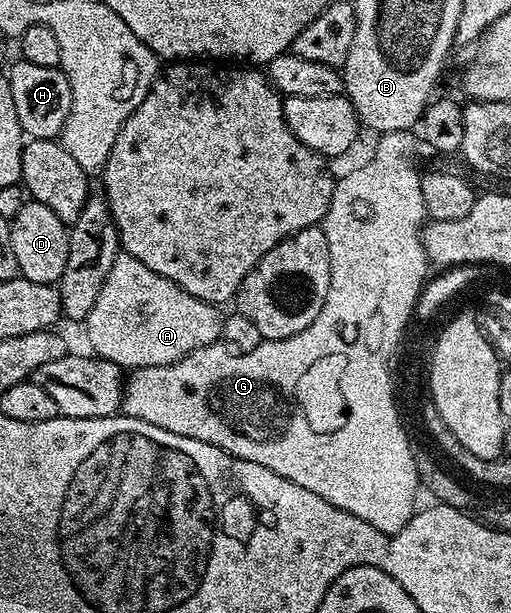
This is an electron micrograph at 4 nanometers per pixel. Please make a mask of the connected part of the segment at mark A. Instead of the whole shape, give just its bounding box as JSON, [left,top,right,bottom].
[86,253,225,371]

